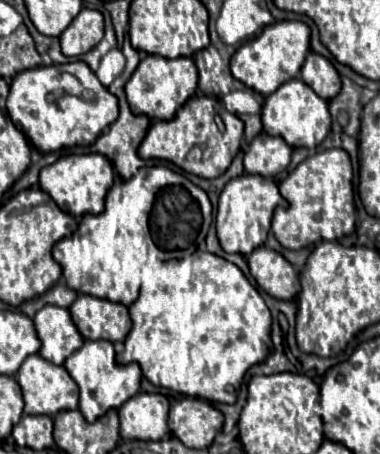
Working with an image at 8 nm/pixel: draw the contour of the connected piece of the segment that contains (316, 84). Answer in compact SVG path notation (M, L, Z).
M309 52L309 56L305 58L301 80L311 86L313 92L323 100L331 100L341 90L341 80L333 64L315 52Z

